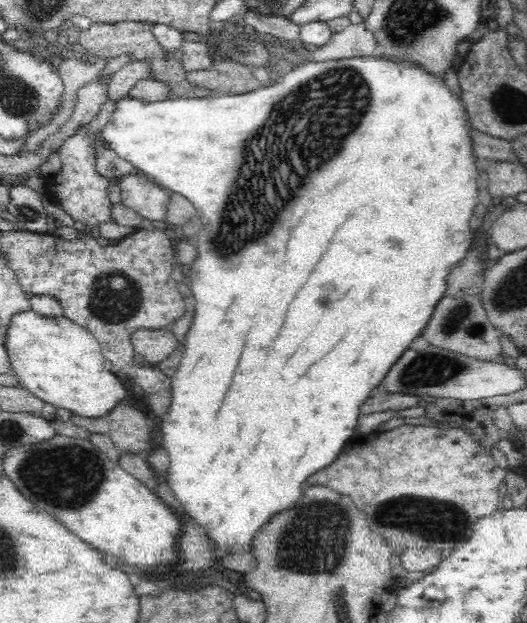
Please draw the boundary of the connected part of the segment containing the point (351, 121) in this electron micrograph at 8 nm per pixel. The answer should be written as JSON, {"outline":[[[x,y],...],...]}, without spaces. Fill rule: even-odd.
{"outline":[[[353,57],[351,59],[331,61],[299,61],[299,63],[303,63],[303,65],[297,65],[293,71],[289,71],[283,77],[281,85],[259,87],[253,93],[242,93],[239,95],[223,94],[222,96],[207,95],[201,98],[179,97],[156,102],[145,102],[131,96],[123,97],[123,99],[115,102],[113,113],[100,133],[100,139],[106,147],[113,150],[121,159],[125,159],[135,169],[154,179],[153,182],[155,184],[167,190],[173,190],[191,201],[202,223],[200,230],[195,236],[197,259],[191,263],[189,271],[191,277],[190,289],[195,297],[193,319],[186,333],[183,359],[181,359],[171,381],[171,410],[169,414],[161,417],[161,423],[163,423],[161,425],[163,442],[159,447],[159,452],[168,457],[170,461],[166,473],[161,475],[161,480],[165,481],[172,489],[177,501],[182,503],[181,506],[183,506],[185,513],[191,516],[197,524],[205,528],[209,536],[217,542],[217,553],[215,554],[217,554],[217,558],[221,559],[225,555],[237,553],[237,551],[249,553],[255,532],[271,515],[279,510],[290,508],[301,497],[301,492],[305,486],[305,479],[309,475],[317,473],[320,469],[331,465],[331,462],[335,461],[335,458],[342,452],[345,442],[355,433],[357,420],[360,417],[359,407],[361,403],[367,401],[371,391],[382,383],[397,359],[411,347],[411,343],[418,336],[421,336],[423,328],[427,325],[429,319],[431,319],[439,300],[444,297],[446,292],[445,276],[449,274],[449,269],[451,269],[454,263],[465,257],[465,252],[473,245],[476,231],[475,225],[469,221],[469,217],[473,215],[475,203],[478,204],[477,181],[475,181],[475,177],[479,178],[479,169],[475,166],[476,158],[472,155],[471,141],[468,136],[468,129],[466,129],[469,123],[460,98],[452,95],[443,80],[435,79],[432,75],[428,75],[428,73],[425,73],[418,67],[417,69],[407,69],[407,65],[391,65],[389,61],[373,59],[373,57]],[[261,137],[263,137],[263,151],[259,147]]]}

